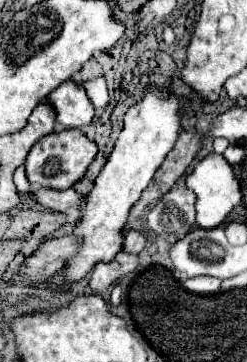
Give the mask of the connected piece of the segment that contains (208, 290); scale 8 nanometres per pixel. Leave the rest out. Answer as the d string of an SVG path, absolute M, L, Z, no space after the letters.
M195 277L195 279L187 279L183 283L183 287L187 291L197 293L197 295L213 295L219 291L219 285L221 285L221 281L215 277Z

